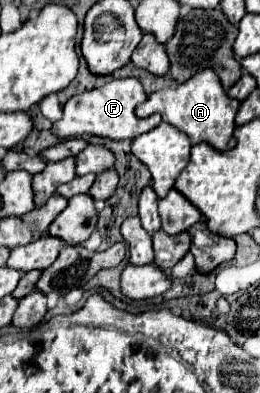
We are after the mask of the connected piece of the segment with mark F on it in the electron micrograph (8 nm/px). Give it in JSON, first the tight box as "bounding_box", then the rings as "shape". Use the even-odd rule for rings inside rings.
{"bounding_box":[51,78,161,138],"shape":[[[123,78],[123,80],[113,80],[107,82],[101,88],[87,90],[83,94],[71,96],[63,108],[63,118],[57,120],[51,128],[51,132],[59,138],[77,138],[83,134],[95,134],[95,136],[105,136],[105,138],[137,138],[143,132],[149,132],[161,122],[161,114],[153,114],[149,118],[137,118],[135,116],[135,106],[145,102],[147,94],[143,90],[143,84],[137,78]]]}

